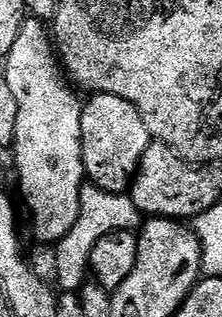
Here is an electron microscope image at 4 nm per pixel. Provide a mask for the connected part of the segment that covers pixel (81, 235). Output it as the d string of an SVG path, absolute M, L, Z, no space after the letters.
M84 184L81 197L81 211L77 223L68 235L56 242L55 269L57 283L62 292L80 292L90 274L92 249L105 235L119 229L137 229L142 226L143 214L133 203L130 194L106 192L98 186Z

